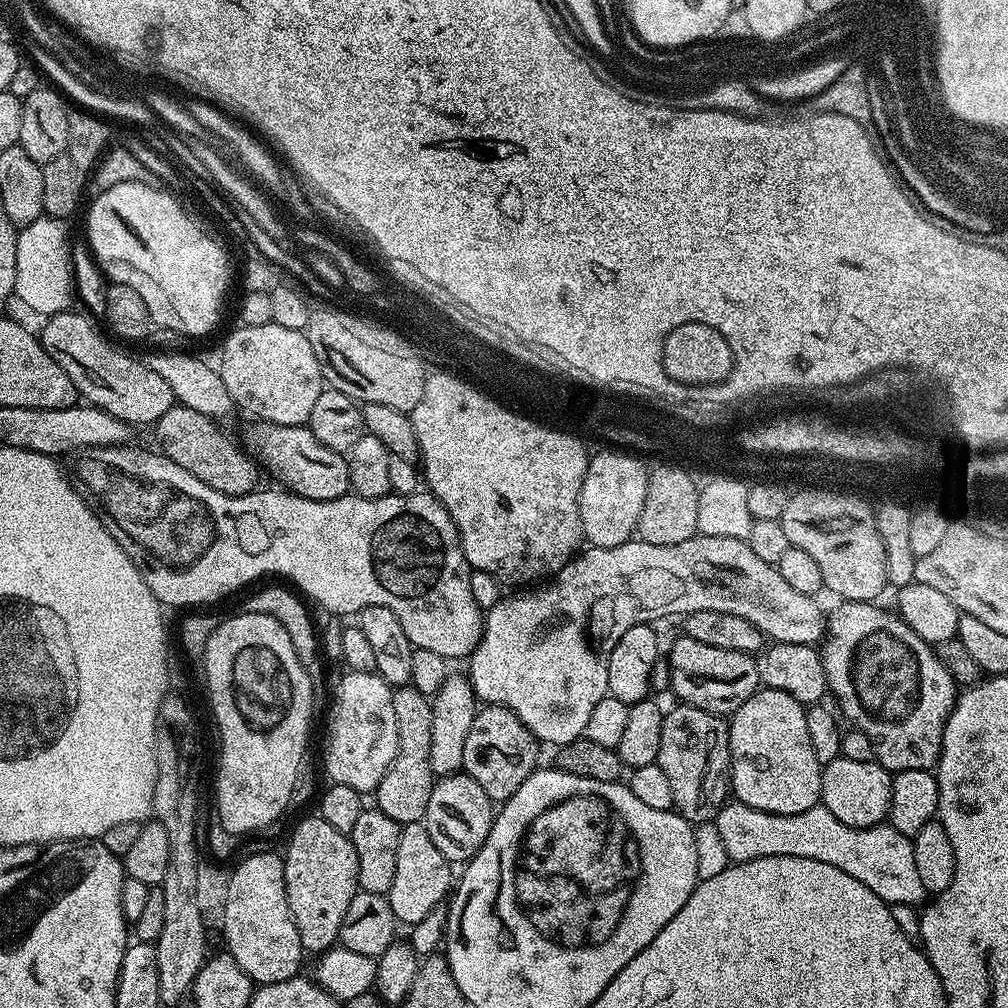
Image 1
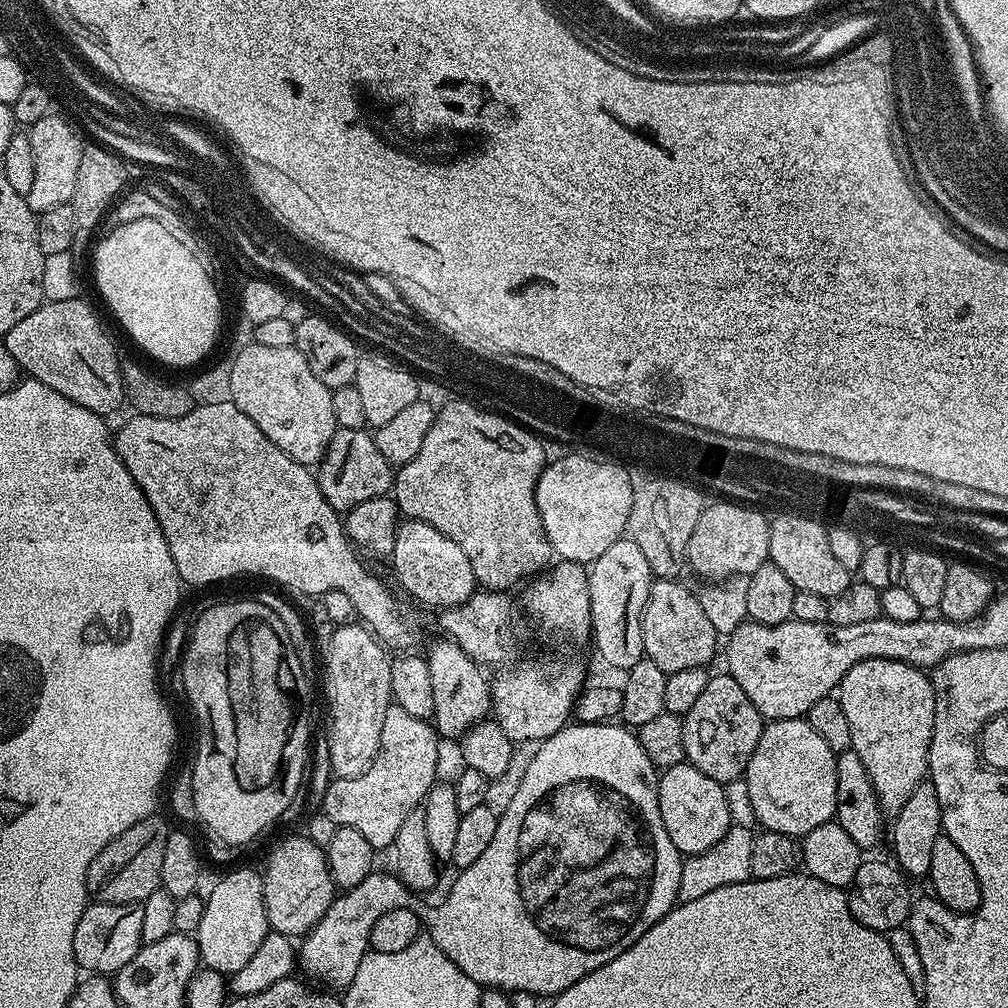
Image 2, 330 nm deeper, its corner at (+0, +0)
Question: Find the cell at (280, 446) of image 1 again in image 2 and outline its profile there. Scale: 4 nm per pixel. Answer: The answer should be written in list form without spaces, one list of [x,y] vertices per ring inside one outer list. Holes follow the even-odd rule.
[[[337,428],[326,454],[319,462],[318,479],[326,502],[330,502],[335,512],[347,514],[361,502],[389,495],[394,488],[394,468],[386,462],[386,458],[382,458],[382,450],[378,450],[371,431]]]

